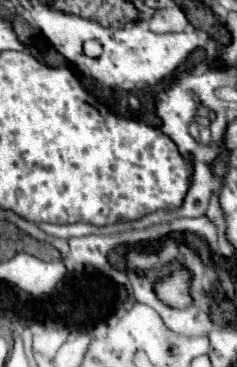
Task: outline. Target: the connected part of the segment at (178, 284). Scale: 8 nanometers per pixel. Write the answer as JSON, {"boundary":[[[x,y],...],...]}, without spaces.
{"boundary":[[[179,264],[177,270],[155,280],[153,290],[163,304],[171,308],[187,308],[193,304],[193,298],[189,294],[191,282],[193,282],[193,272],[185,264]]]}

